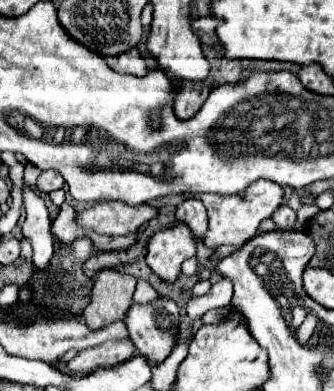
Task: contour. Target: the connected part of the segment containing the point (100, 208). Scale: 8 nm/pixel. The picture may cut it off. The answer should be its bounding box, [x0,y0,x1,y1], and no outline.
[77,201,159,235]

